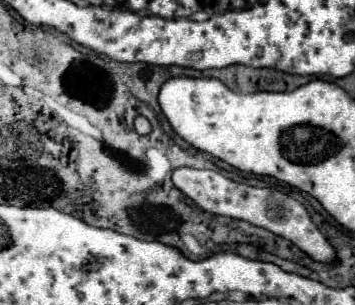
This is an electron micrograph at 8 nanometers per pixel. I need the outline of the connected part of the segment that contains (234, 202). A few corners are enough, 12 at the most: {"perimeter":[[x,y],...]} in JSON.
{"perimeter":[[175,169],[181,193],[207,213],[243,219],[317,263],[335,249],[305,207],[277,189],[217,171]]}

